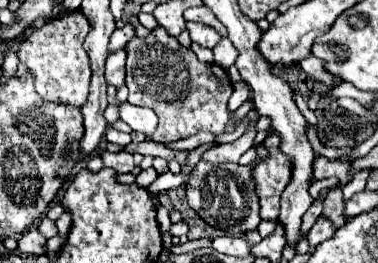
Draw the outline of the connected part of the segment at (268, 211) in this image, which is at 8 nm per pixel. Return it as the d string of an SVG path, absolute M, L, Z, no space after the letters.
M276 135L266 137L262 143L268 151L266 157L262 157L254 169L252 179L256 183L256 195L260 199L260 215L266 221L276 221L280 213L280 195L290 181L290 161L280 153L280 139Z

